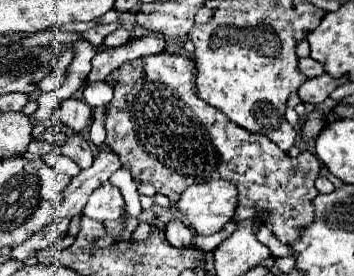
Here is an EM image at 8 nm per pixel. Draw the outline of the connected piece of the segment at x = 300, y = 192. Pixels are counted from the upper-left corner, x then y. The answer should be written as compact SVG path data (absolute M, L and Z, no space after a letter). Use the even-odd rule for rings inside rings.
M159 52L153 56L141 56L137 60L121 64L113 70L105 82L109 82L115 90L115 98L109 102L105 130L107 144L119 154L123 168L127 168L133 180L143 184L153 184L159 194L169 196L173 202L179 200L181 192L195 182L195 178L221 178L233 182L239 192L239 206L235 208L233 222L263 218L263 224L275 234L275 238L283 244L297 242L301 230L307 228L315 220L313 198L319 194L315 188L315 178L319 176L321 162L315 154L303 152L299 158L291 158L287 152L281 152L275 142L271 142L265 134L253 134L243 130L235 122L231 122L221 110L207 104L197 94L195 84L195 62L189 56ZM207 168L215 168L207 174Z

